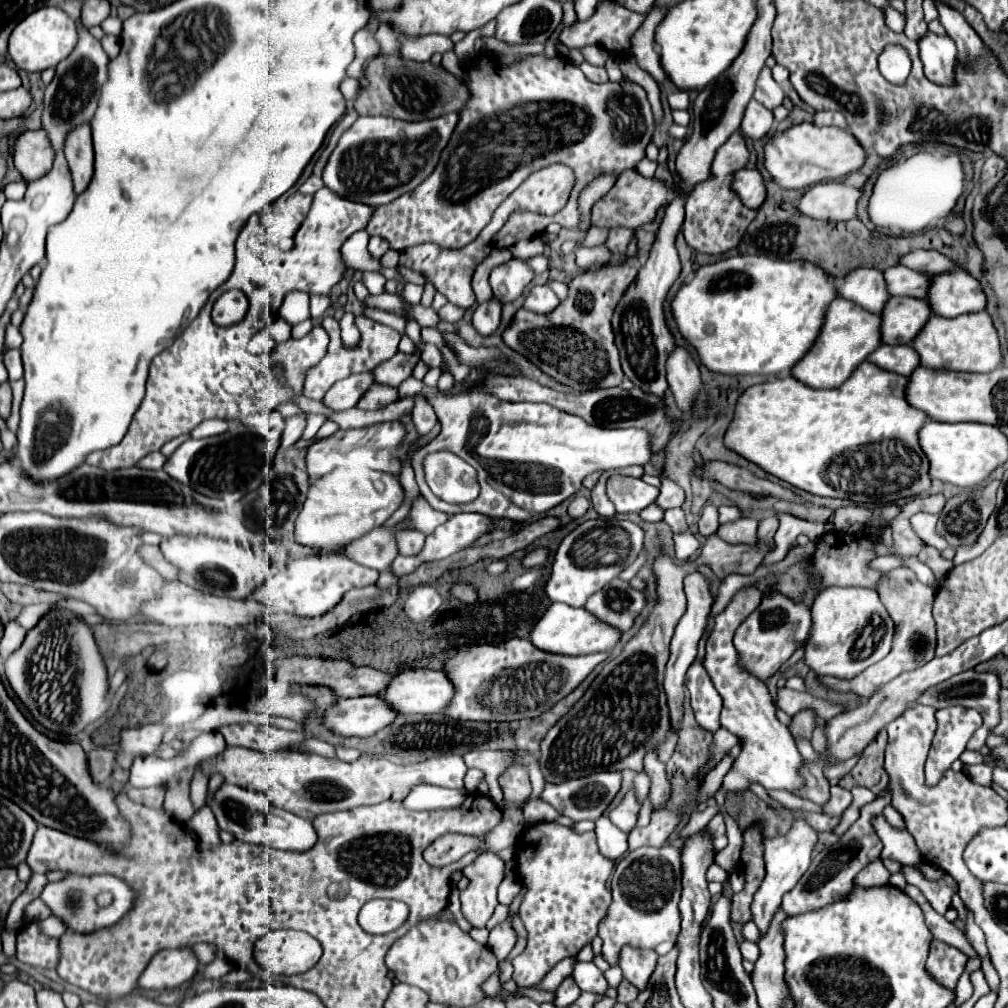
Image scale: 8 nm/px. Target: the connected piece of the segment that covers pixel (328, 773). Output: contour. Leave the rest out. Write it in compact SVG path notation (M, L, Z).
M228 746L222 754L210 758L208 774L220 772L230 784L240 784L248 790L258 790L272 800L278 808L290 810L300 818L312 820L318 814L332 810L350 810L356 806L380 804L384 800L402 800L412 786L428 782L444 788L462 788L466 776L466 764L462 756L434 756L426 762L412 766L394 766L386 758L360 756L354 762L342 762L338 758L324 758L318 754L300 752L260 752L248 748Z

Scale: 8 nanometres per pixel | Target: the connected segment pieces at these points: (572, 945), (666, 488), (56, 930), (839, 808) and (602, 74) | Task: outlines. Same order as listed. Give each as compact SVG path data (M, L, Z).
M538 822L522 830L516 842L516 864L526 886L520 920L528 930L528 946L512 960L512 978L518 986L532 986L540 984L562 958L576 956L596 936L598 922L612 900L606 882L616 862L598 852L594 832L578 834L558 822Z
M660 474L660 478L662 478L662 486L660 486L660 496L658 496L656 504L662 506L664 510L680 506L680 504L684 502L684 492L682 492L682 488L678 488L674 482L670 482L664 474Z
M48 916L46 920L40 920L38 928L44 936L52 936L52 938L60 938L64 934L64 926L60 924L60 920L56 920L56 916Z
M832 786L830 794L830 802L824 806L824 810L830 816L840 816L852 804L852 794L840 786Z
M582 62L582 64L580 64L580 70L584 72L584 76L586 76L590 82L596 82L596 84L608 82L606 68L598 68L598 66L592 66L592 64L588 64L588 62Z

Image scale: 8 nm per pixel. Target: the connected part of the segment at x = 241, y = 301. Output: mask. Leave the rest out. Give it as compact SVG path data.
M240 290L224 292L212 308L212 320L218 326L232 326L240 322L248 312L248 298Z

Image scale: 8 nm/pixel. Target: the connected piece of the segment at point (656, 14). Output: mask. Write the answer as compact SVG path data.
M652 8L646 22L640 26L640 30L632 38L632 54L642 70L646 70L658 84L666 84L668 76L662 72L660 56L654 48L654 30L660 24L662 16L666 16L664 10Z

